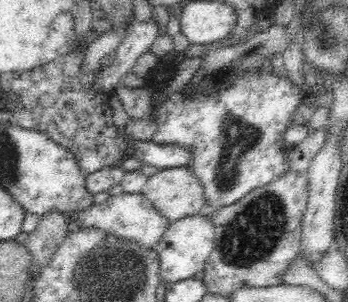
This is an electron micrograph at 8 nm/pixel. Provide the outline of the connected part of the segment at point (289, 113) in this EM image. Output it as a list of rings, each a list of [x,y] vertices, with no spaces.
[[[261,69],[257,72],[252,72],[249,74],[244,74],[243,76],[238,76],[237,78],[230,81],[226,89],[220,90],[219,92],[214,92],[213,94],[208,94],[207,96],[202,96],[201,98],[185,98],[181,93],[175,93],[171,95],[162,107],[158,109],[156,115],[157,120],[157,132],[149,139],[151,143],[169,143],[177,144],[181,146],[187,146],[191,148],[191,163],[189,163],[189,168],[195,173],[195,175],[201,180],[204,189],[204,197],[206,198],[206,203],[214,206],[215,208],[225,207],[227,205],[232,205],[235,201],[239,201],[241,197],[245,197],[247,193],[251,192],[251,189],[255,189],[260,185],[265,185],[270,181],[273,181],[276,177],[279,177],[287,168],[287,162],[285,160],[285,155],[287,153],[287,145],[283,141],[283,136],[285,131],[290,127],[293,119],[293,112],[299,105],[303,102],[300,87],[297,86],[293,81],[290,81],[289,77],[279,77],[277,74],[273,73],[273,69],[267,71],[267,73],[262,73]]]

